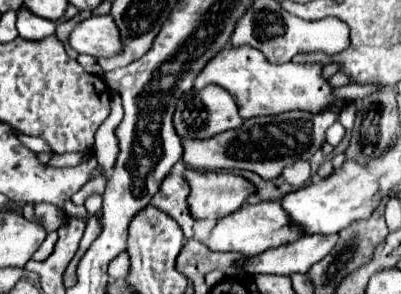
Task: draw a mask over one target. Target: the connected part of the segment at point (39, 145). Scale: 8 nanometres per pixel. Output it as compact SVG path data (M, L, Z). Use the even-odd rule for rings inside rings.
M17 134L17 136L19 136L19 140L23 142L23 146L27 146L29 150L53 154L53 152L51 152L51 146L49 146L45 140L41 140L41 138L29 138L29 136L23 136L23 134Z

